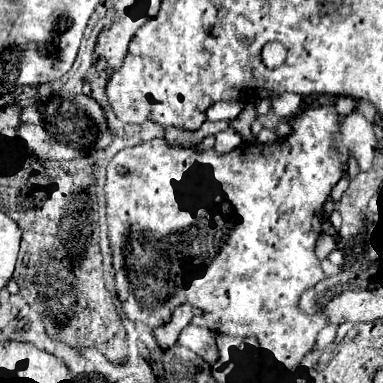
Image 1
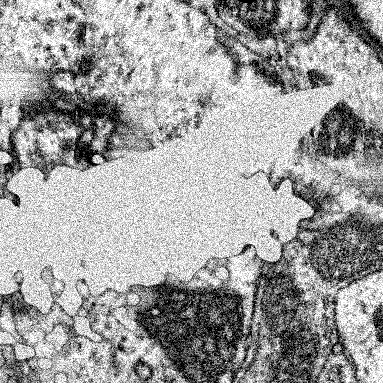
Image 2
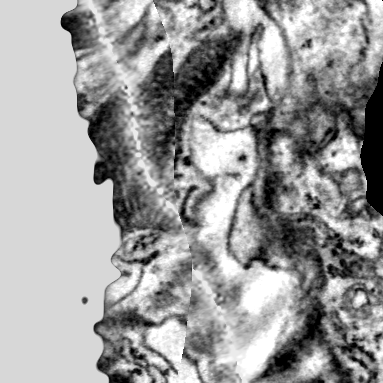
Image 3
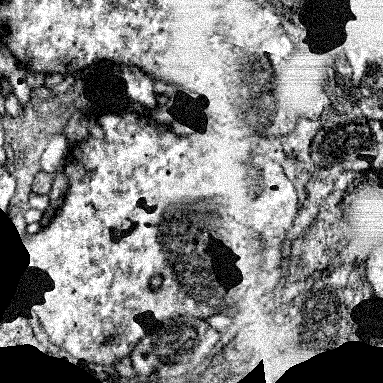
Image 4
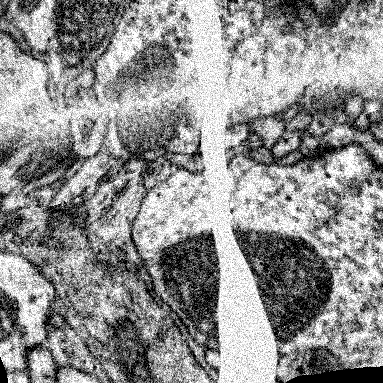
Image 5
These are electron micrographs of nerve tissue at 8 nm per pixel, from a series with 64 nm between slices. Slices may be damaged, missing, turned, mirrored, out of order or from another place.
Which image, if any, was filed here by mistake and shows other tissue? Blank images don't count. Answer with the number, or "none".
3

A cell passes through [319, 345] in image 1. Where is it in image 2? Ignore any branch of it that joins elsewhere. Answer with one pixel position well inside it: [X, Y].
[6, 324]

